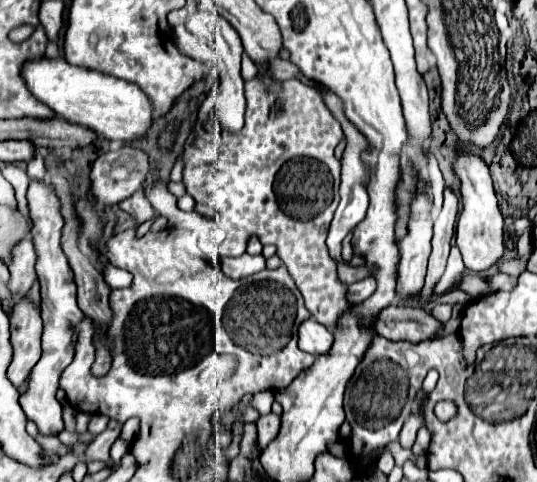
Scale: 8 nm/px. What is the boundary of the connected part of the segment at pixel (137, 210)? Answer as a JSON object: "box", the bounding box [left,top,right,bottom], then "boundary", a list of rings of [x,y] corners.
{"box":[118,192,154,224],"boundary":[[[142,192],[132,194],[132,198],[126,198],[126,200],[124,200],[124,202],[120,202],[118,206],[120,206],[122,210],[130,212],[132,216],[136,216],[138,224],[140,224],[140,222],[146,222],[146,220],[150,220],[150,218],[154,216],[152,206],[150,206],[150,202],[146,200],[146,196],[144,196]]]}

